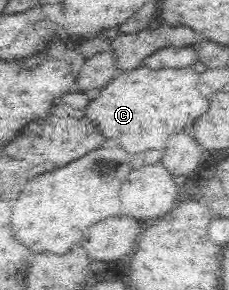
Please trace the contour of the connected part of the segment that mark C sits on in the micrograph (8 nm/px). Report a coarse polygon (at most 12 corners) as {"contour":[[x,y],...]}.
{"contour":[[191,66],[120,71],[86,116],[130,154],[209,109]]}

